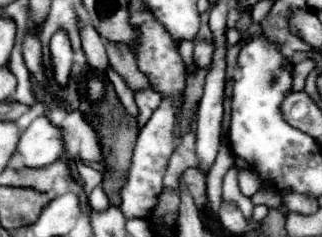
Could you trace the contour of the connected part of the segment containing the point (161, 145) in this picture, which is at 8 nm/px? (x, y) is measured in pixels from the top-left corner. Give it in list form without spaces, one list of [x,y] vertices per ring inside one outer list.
[[[163,97],[161,105],[155,109],[147,125],[141,129],[137,137],[137,145],[133,149],[133,161],[129,169],[127,183],[121,189],[121,211],[127,219],[131,217],[149,217],[153,207],[157,205],[157,197],[163,189],[163,175],[169,165],[169,157],[177,147],[177,137],[175,137],[175,119],[177,119],[177,105],[173,105],[173,97]]]

